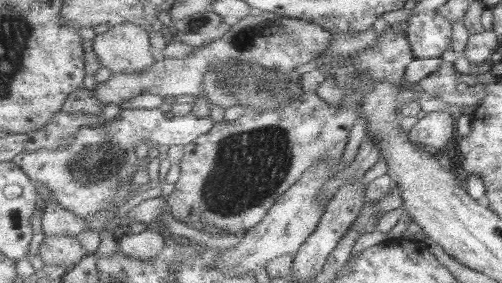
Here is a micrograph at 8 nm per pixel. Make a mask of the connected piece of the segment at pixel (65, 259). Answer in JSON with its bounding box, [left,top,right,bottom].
[39,235,87,265]

